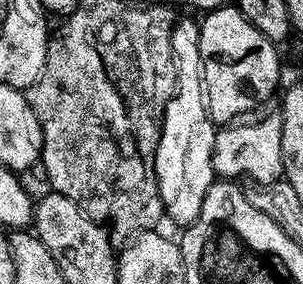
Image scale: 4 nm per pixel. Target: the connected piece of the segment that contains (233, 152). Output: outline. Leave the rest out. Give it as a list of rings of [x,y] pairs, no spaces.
[[[279,113],[261,119],[232,121],[221,126],[214,137],[213,172],[224,181],[253,179],[253,184],[275,183],[284,174],[282,161],[282,117]]]

